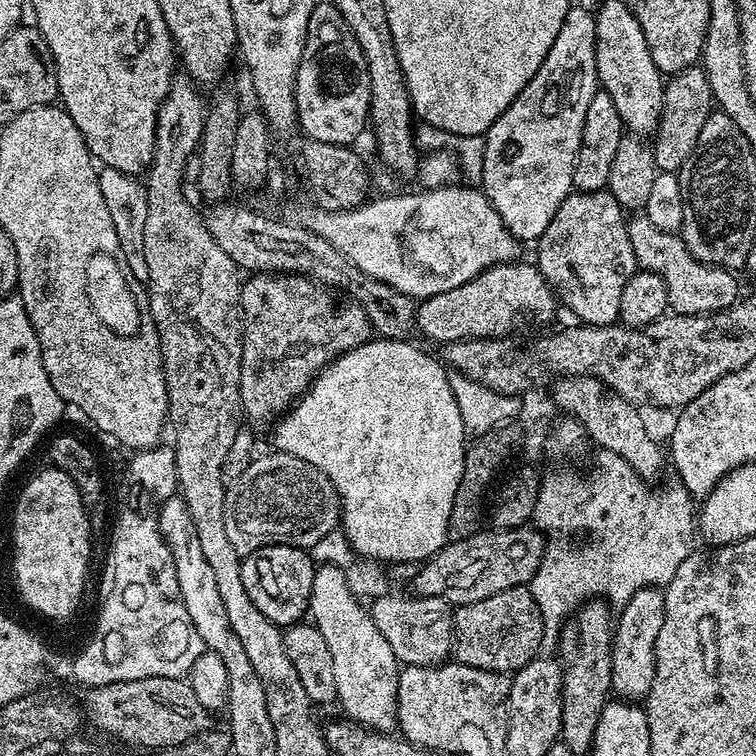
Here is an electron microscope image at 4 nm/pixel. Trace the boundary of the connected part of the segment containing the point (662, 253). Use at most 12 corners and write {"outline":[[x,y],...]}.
{"outline":[[631,229],[636,272],[662,286],[665,313],[737,307],[735,275],[700,267],[675,235]]}

